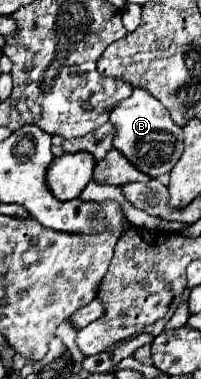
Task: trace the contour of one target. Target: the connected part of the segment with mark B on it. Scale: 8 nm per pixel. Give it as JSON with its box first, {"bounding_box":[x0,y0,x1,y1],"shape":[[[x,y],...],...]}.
{"bounding_box":[109,88,183,178],"shape":[[[133,88],[131,96],[111,110],[109,122],[115,124],[113,148],[151,178],[169,172],[183,152],[183,130],[171,120],[167,108],[143,88]]]}

